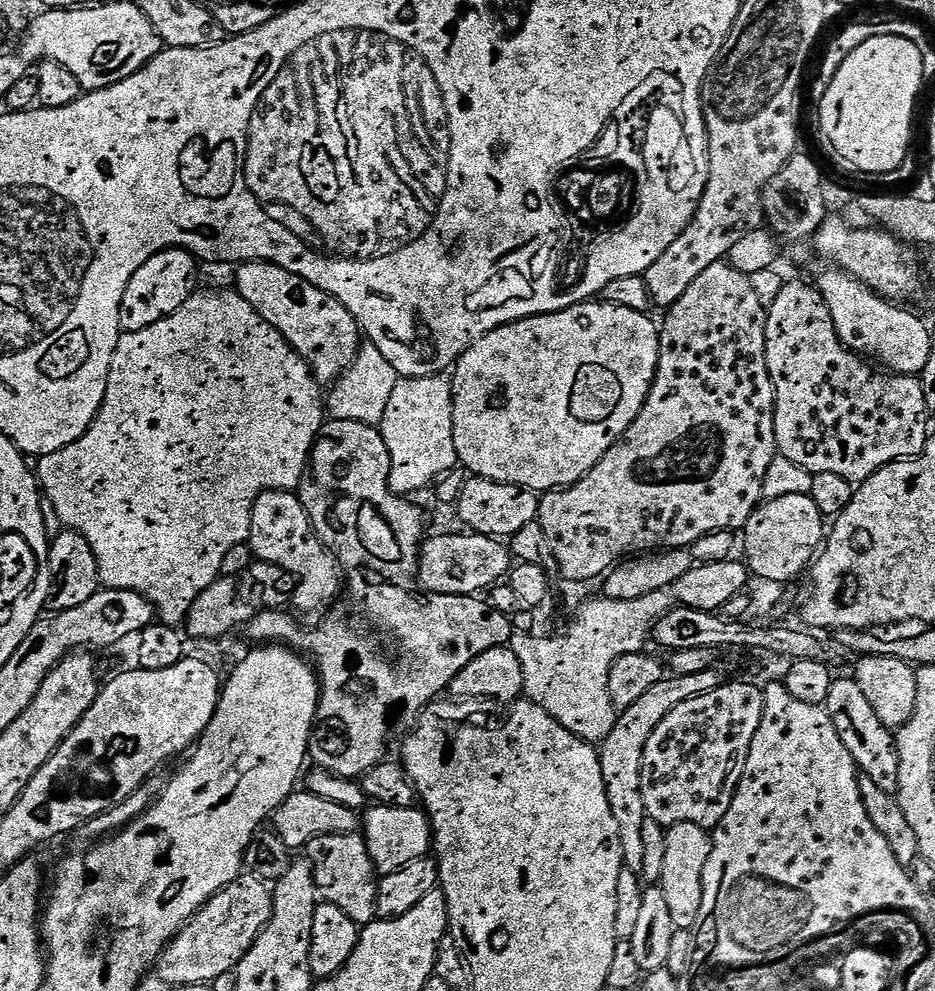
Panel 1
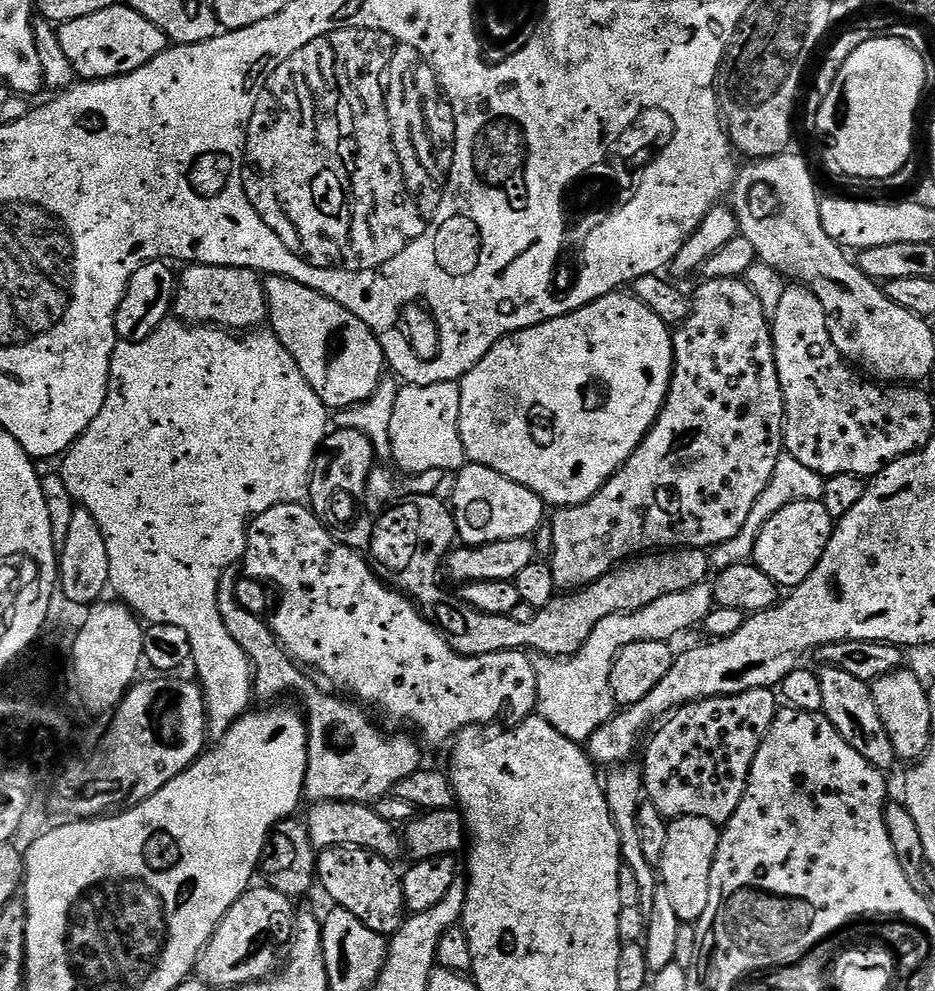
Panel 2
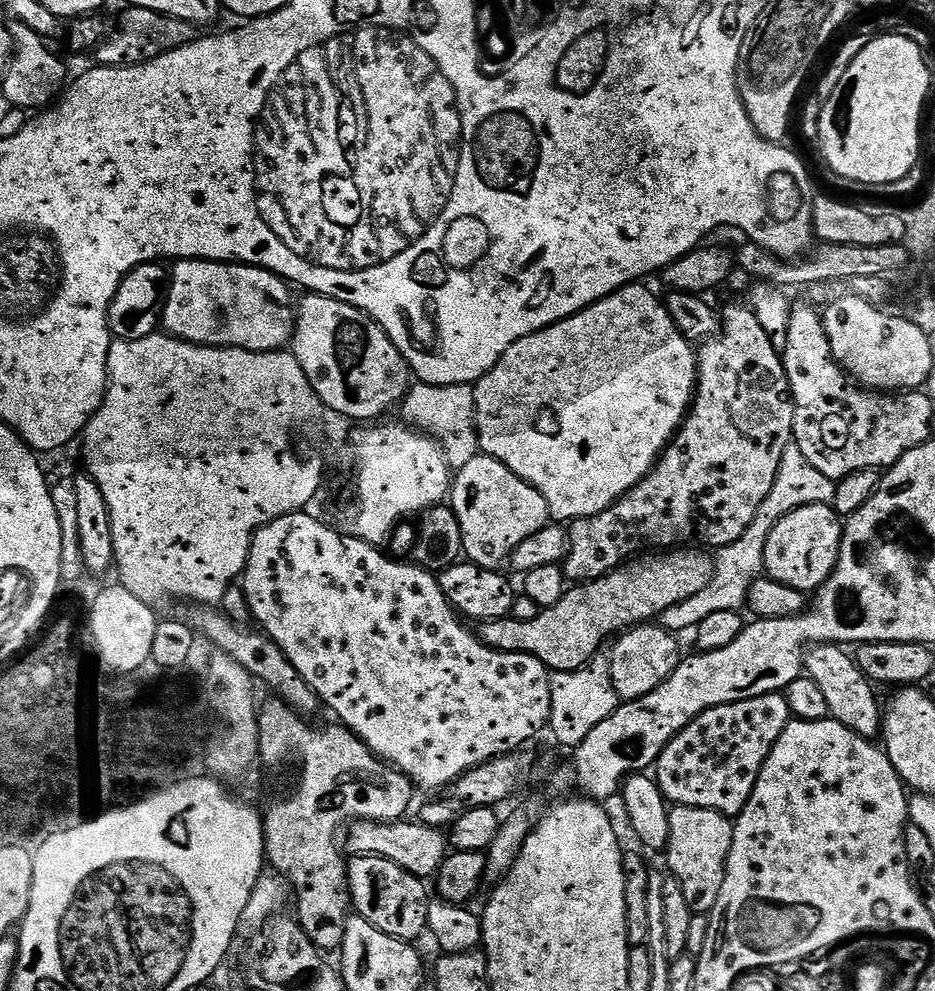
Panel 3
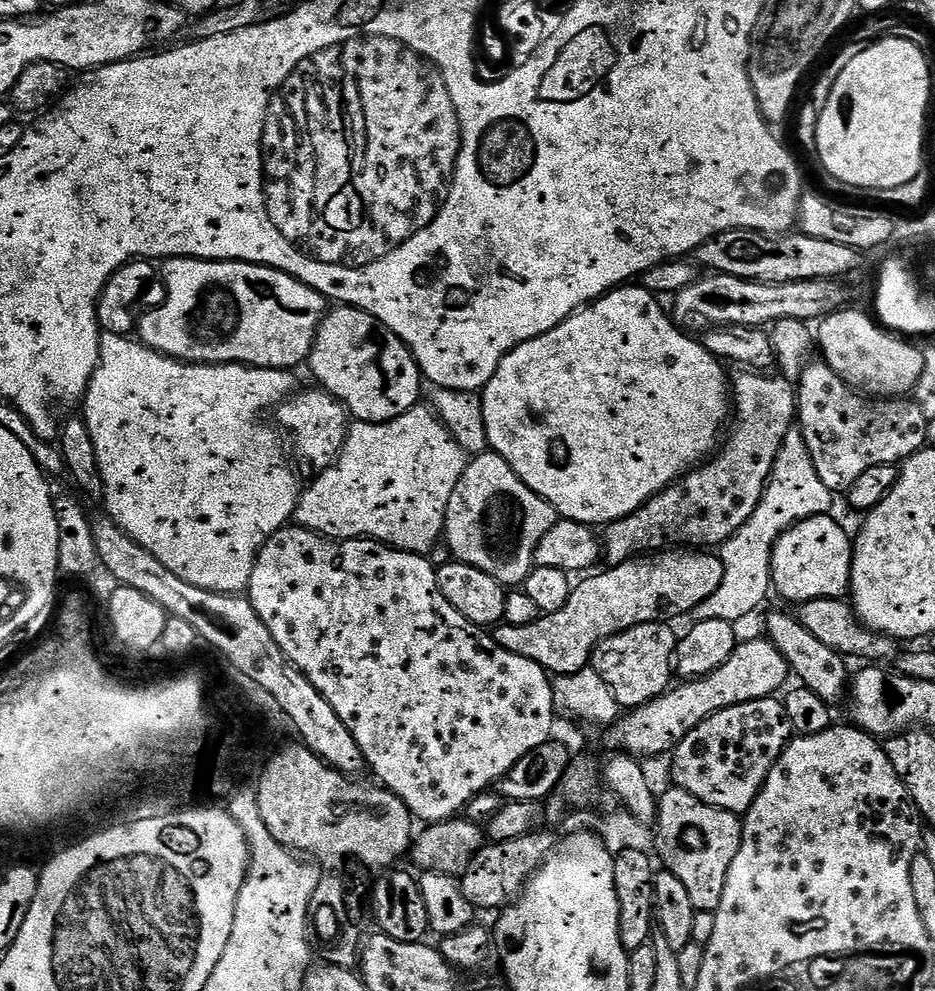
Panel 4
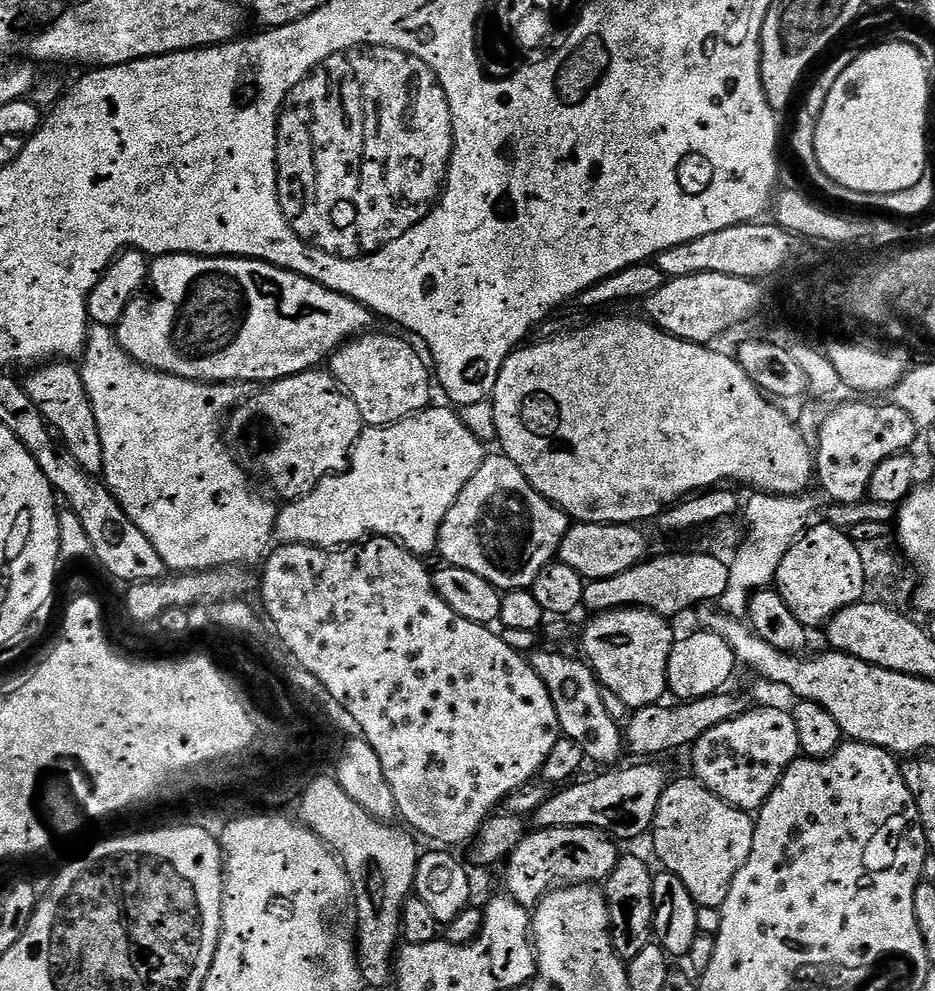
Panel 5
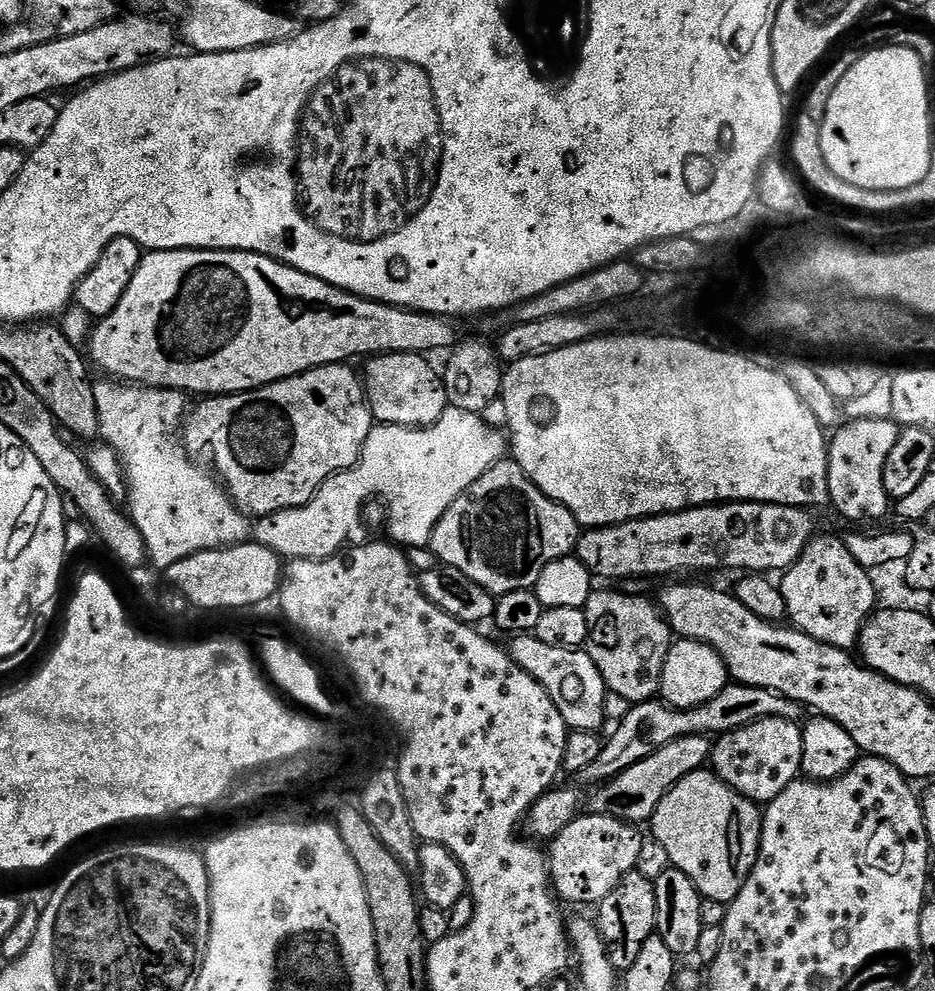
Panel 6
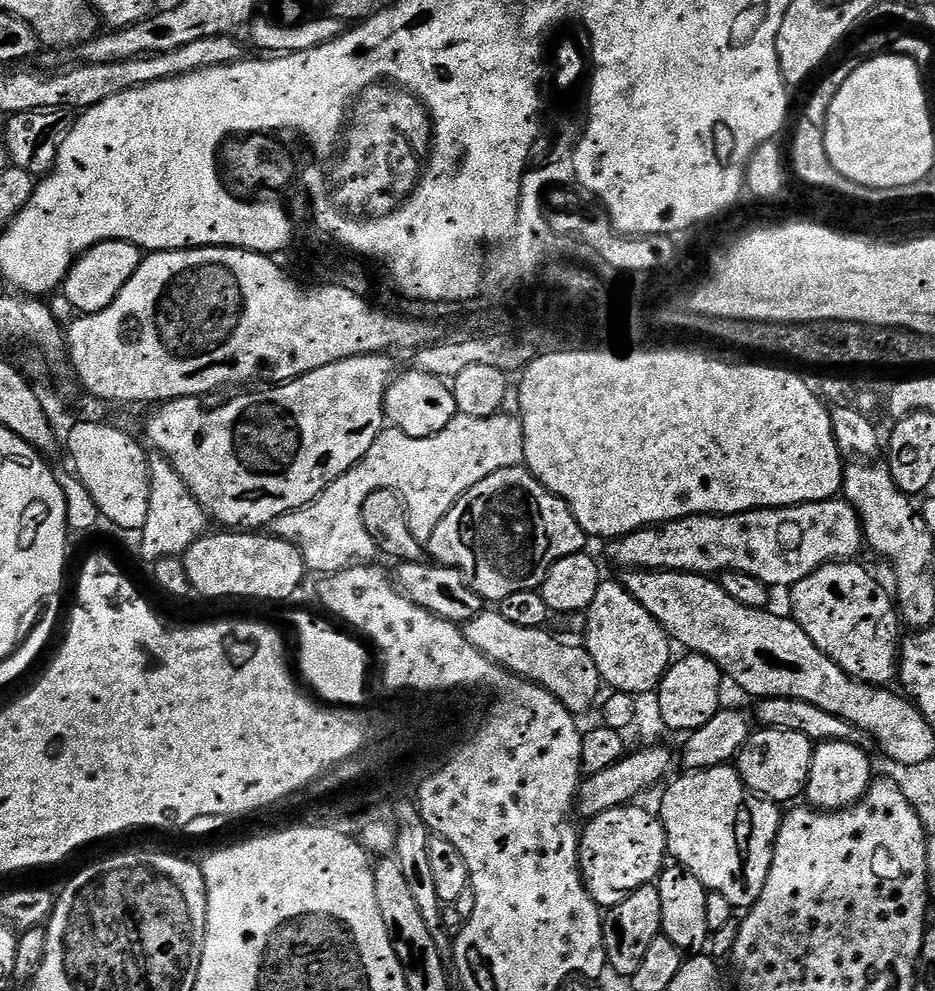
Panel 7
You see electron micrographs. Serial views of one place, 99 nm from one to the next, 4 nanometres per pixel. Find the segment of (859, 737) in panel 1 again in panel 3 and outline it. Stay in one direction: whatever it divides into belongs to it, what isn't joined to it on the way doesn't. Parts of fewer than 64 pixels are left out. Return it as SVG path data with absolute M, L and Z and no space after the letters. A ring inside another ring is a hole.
M818 644L807 649L804 672L822 690L826 697L829 717L854 734L876 738L882 732L882 704L876 701L877 689L856 665L856 657L847 647L839 644ZM876 691L876 692L875 692Z

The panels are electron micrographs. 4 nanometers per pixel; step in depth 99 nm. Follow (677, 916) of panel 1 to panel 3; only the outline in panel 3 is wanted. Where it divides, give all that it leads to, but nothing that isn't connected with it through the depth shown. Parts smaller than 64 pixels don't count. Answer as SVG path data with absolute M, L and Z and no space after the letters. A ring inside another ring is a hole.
M676 806L670 811L670 842L666 849L671 879L682 886L686 902L693 913L711 912L718 894L722 891L722 882L726 874L726 862L732 845L734 824L721 812L695 808L694 806Z

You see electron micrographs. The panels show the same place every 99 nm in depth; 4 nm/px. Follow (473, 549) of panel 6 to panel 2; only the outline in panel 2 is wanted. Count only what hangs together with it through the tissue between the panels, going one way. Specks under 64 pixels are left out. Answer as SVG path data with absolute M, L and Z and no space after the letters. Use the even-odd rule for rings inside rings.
M468 462L459 472L455 473L454 480L456 480L456 485L452 488L450 507L452 516L456 520L457 537L465 545L506 542L510 538L531 537L545 523L546 512L544 516L544 511L546 511L546 505L544 501L538 498L538 494L534 494L526 486L498 474L498 470L490 470L481 464Z

